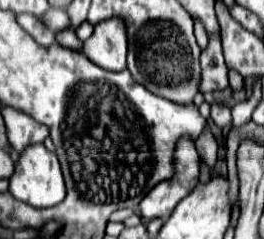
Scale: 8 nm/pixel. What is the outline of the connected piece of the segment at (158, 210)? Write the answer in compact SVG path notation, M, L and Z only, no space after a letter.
M179 143L175 153L175 177L161 181L155 185L139 203L137 211L143 221L151 219L167 219L175 205L187 197L199 183L199 155L195 151L193 143Z

